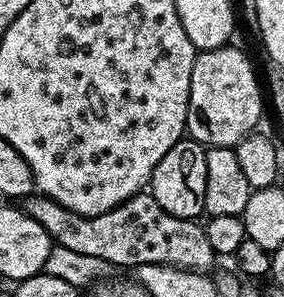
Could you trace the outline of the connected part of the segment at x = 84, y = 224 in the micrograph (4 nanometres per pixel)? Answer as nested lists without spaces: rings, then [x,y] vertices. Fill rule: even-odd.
[[[37,193],[24,200],[23,210],[47,229],[56,246],[84,253],[87,257],[99,257],[114,268],[136,269],[164,263],[183,271],[209,273],[215,262],[204,226],[197,219],[184,219],[167,213],[151,193],[133,195],[115,209],[98,215],[80,215]]]

